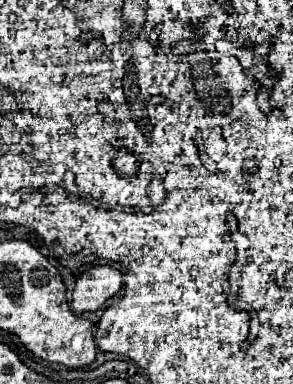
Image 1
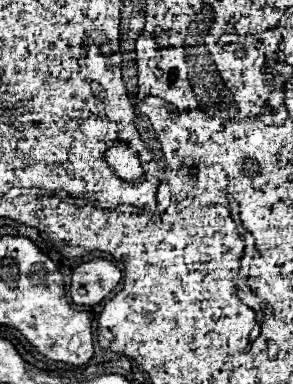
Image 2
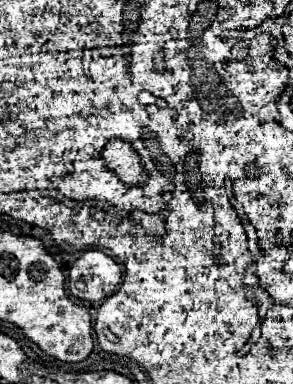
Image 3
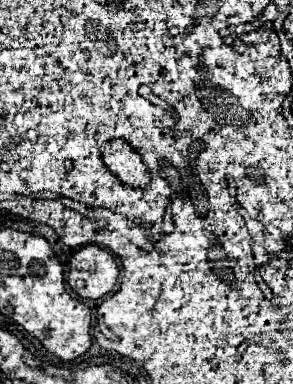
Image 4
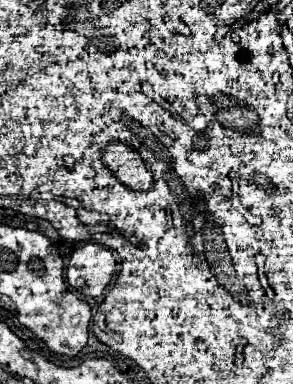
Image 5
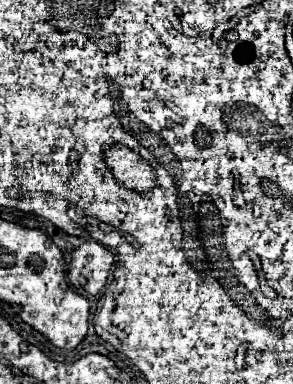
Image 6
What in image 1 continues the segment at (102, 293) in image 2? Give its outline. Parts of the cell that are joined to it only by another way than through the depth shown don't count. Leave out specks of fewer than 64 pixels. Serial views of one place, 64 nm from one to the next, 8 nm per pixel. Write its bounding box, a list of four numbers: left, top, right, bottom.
[72,264,122,314]

